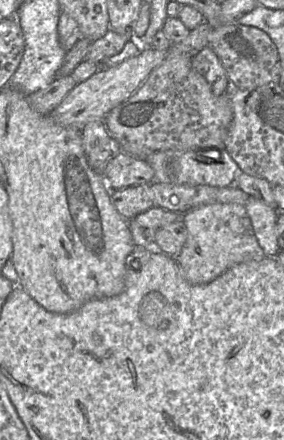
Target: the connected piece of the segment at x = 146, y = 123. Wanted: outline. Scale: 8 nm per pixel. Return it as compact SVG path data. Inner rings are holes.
M169 53L126 101L112 109L104 123L112 139L120 142L137 143L153 152L160 150L196 151L225 149L233 109L229 97L224 93L214 95L206 79L192 67L192 57L187 53Z

